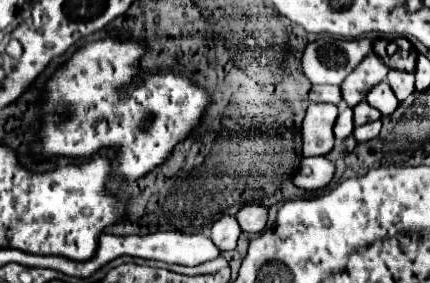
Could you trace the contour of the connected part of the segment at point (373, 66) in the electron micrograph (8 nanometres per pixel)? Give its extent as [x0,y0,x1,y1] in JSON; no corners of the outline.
[342,52,390,108]

